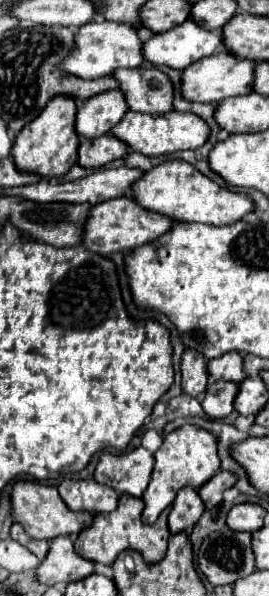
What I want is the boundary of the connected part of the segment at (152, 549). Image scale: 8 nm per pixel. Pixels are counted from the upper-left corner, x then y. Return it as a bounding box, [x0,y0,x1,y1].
[74,496,170,566]

